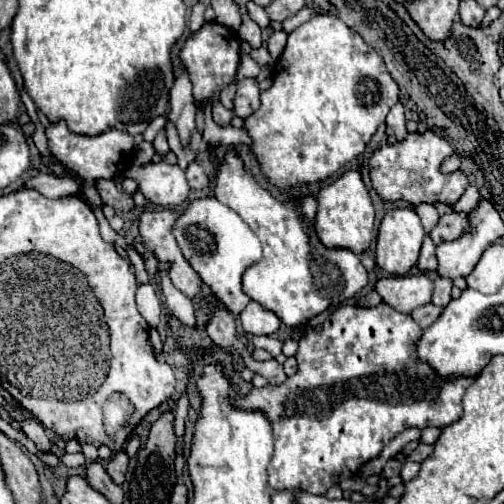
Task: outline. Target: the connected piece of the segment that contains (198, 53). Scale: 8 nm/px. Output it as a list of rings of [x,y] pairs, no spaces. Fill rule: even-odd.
[[[205,23],[199,33],[191,35],[185,41],[185,47],[181,49],[181,61],[185,69],[189,71],[189,77],[193,81],[193,95],[195,101],[215,101],[219,97],[219,91],[223,85],[233,83],[237,77],[237,65],[239,65],[239,35],[233,29],[227,29],[219,23]]]

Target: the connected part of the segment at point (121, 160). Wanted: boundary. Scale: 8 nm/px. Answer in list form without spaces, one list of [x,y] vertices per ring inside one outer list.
[[[57,121],[57,123],[49,123],[49,127],[45,129],[45,135],[47,135],[49,151],[65,167],[73,169],[75,173],[79,173],[87,181],[97,181],[101,177],[105,177],[105,179],[113,177],[117,171],[121,171],[125,167],[127,155],[133,149],[133,137],[129,133],[121,133],[117,129],[109,129],[101,135],[89,137],[89,135],[77,135],[77,133],[69,131],[63,121]]]

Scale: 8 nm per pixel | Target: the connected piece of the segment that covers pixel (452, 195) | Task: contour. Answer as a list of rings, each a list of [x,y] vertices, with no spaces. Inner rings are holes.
[[[433,131],[409,133],[403,141],[397,141],[395,145],[385,145],[371,155],[369,175],[373,181],[373,189],[383,201],[407,201],[411,205],[443,203],[453,207],[463,195],[469,181],[463,171],[441,173],[441,163],[451,155],[453,147]]]

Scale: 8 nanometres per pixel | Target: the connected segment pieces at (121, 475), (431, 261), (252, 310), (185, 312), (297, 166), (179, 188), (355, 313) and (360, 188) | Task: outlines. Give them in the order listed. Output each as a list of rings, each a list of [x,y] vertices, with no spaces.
[[[123,451],[115,453],[115,455],[113,455],[113,459],[107,463],[107,473],[109,473],[109,477],[111,477],[117,485],[121,485],[121,483],[125,481],[127,463],[129,463],[129,459],[127,459],[127,455],[125,455]]]
[[[429,237],[423,239],[423,247],[421,247],[421,255],[419,255],[419,263],[417,267],[421,271],[437,271],[437,257],[435,257],[435,245]]]
[[[251,301],[243,313],[241,313],[241,323],[243,329],[251,335],[271,335],[279,329],[281,321],[277,319],[275,313],[263,309],[257,301]]]
[[[159,263],[157,271],[161,275],[161,289],[163,289],[163,295],[165,295],[165,305],[187,327],[195,327],[195,311],[193,311],[191,299],[185,297],[179,289],[173,287],[173,283],[169,279],[169,264]]]
[[[313,15],[307,23],[303,23],[301,27],[297,27],[295,31],[289,33],[287,47],[285,47],[283,55],[279,57],[279,61],[277,61],[277,65],[275,65],[273,85],[271,85],[267,91],[261,93],[261,107],[259,107],[253,115],[249,115],[249,117],[245,119],[243,129],[245,129],[247,135],[253,139],[251,151],[253,151],[253,155],[255,155],[257,161],[259,161],[259,167],[261,167],[263,177],[265,177],[267,181],[271,181],[279,191],[287,191],[287,189],[291,189],[291,187],[325,181],[325,179],[329,179],[333,173],[337,173],[345,163],[357,159],[357,157],[367,149],[367,143],[369,143],[371,137],[375,135],[377,127],[385,121],[389,109],[399,101],[399,93],[399,87],[387,69],[385,69],[383,59],[381,59],[371,47],[367,47],[367,43],[364,42],[358,33],[354,33],[353,30],[343,25],[343,23],[337,17],[333,17],[333,15]]]
[[[151,163],[147,167],[131,165],[125,169],[125,177],[139,181],[139,191],[155,205],[177,207],[189,199],[191,187],[185,177],[185,171],[179,165]]]
[[[387,303],[377,307],[343,305],[323,323],[321,331],[303,325],[291,333],[291,339],[299,345],[295,355],[299,371],[281,385],[255,387],[249,395],[233,399],[237,407],[265,411],[271,421],[275,439],[275,455],[269,463],[271,489],[299,487],[313,495],[325,495],[331,485],[349,479],[363,463],[379,457],[383,447],[407,427],[425,429],[435,425],[443,429],[461,419],[461,399],[475,377],[439,377],[415,353],[421,333],[423,329],[411,315],[391,309]]]
[[[347,171],[337,181],[323,187],[317,195],[317,217],[315,231],[319,241],[329,249],[351,249],[355,255],[363,255],[373,239],[373,203],[367,187],[357,171]]]

